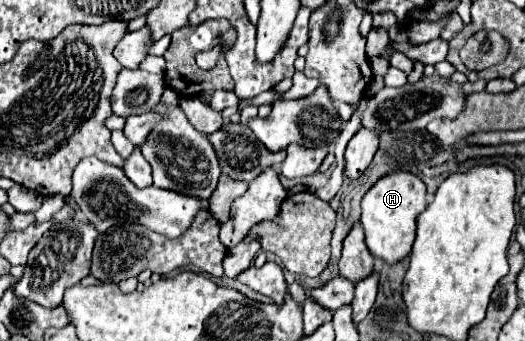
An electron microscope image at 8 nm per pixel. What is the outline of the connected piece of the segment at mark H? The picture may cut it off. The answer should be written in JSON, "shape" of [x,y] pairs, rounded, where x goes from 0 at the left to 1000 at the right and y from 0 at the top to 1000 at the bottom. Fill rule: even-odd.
{"shape":[[[771,499],[741,504],[707,545],[707,557],[699,563],[699,575],[691,575],[691,592],[688,592],[688,616],[691,616],[688,657],[695,669],[699,727],[714,757],[726,757],[745,774],[771,757],[783,739],[790,680],[794,680],[790,645],[798,622],[806,622],[806,610],[813,604],[810,575],[813,575],[810,534],[794,510],[783,510]]]}

